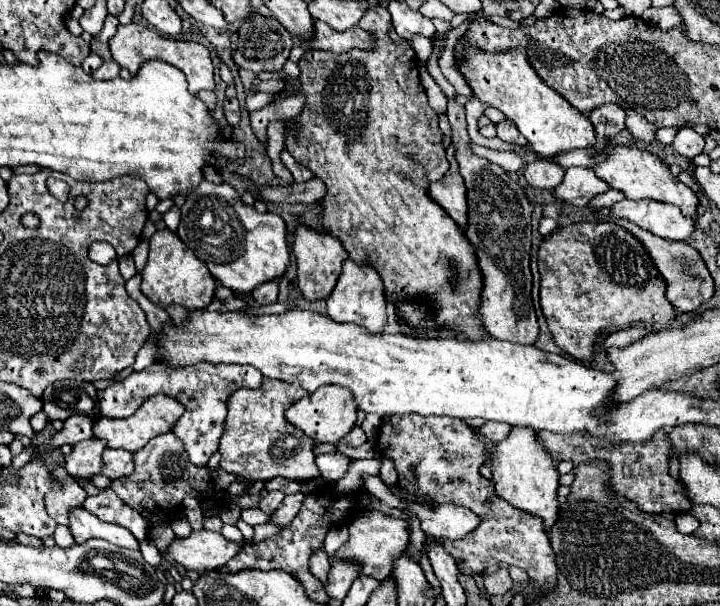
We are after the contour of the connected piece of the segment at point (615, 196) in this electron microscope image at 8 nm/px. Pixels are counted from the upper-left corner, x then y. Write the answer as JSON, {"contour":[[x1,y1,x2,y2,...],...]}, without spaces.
{"contour":[[608,189,606,193,600,193,594,201,590,201,588,203,588,207,590,209,602,209,602,207,610,207,610,205,614,205,616,201,620,201,624,195,620,193,620,191,614,191,614,189]]}

